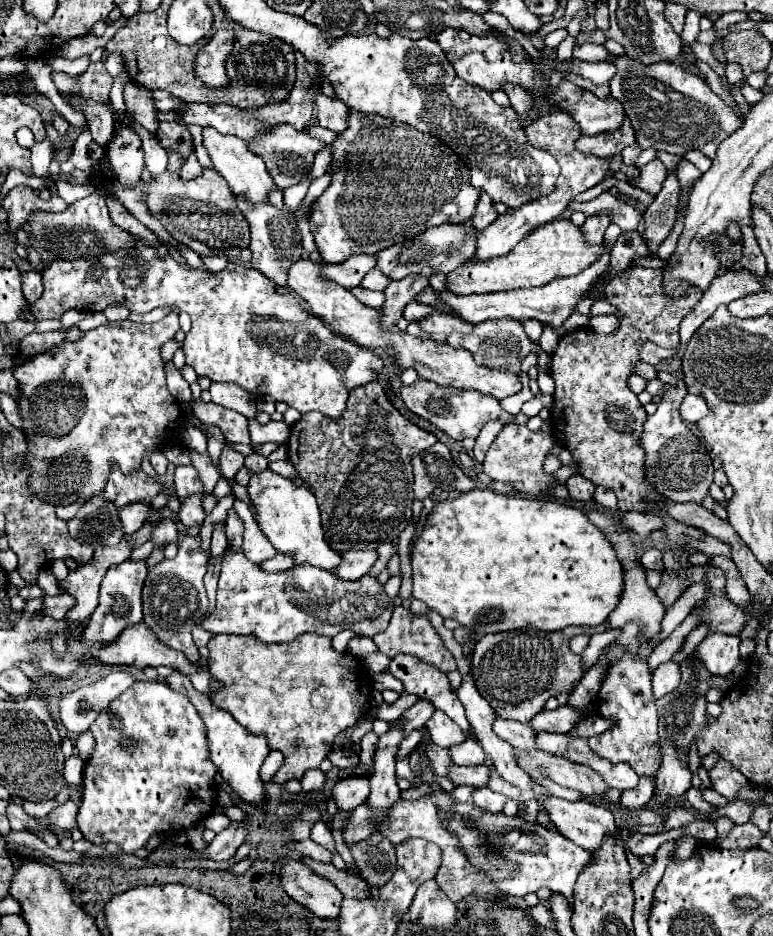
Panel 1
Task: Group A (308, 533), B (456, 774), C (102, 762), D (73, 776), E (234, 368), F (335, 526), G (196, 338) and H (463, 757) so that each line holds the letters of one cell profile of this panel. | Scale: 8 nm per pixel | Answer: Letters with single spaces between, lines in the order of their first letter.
A
B
C
D
E G
F
H

